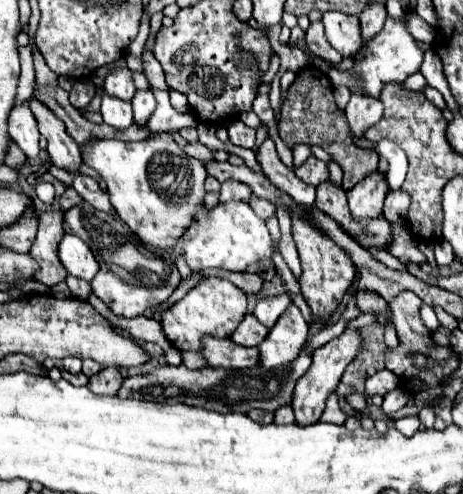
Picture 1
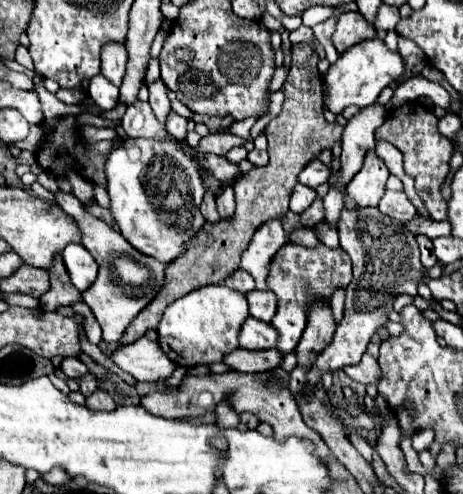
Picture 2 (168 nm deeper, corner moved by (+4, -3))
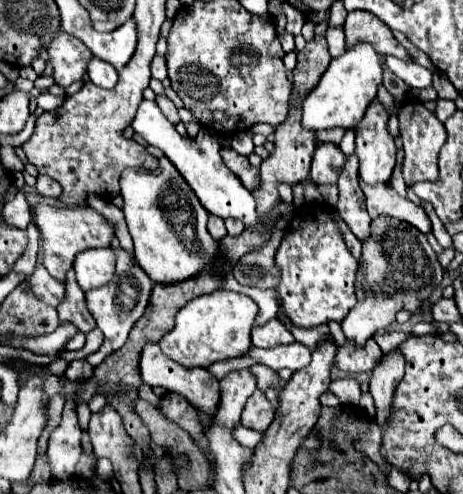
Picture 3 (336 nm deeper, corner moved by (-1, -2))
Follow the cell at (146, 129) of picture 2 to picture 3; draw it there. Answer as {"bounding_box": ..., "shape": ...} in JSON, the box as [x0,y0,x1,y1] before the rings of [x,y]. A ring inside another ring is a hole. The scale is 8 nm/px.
{"bounding_box":[131,99,257,225],"shape":[[[143,99],[137,115],[131,123],[131,127],[149,143],[159,147],[169,159],[171,163],[179,169],[179,173],[185,177],[185,181],[193,187],[195,195],[199,197],[201,205],[219,217],[233,217],[233,219],[241,219],[245,225],[253,225],[257,223],[257,211],[255,211],[255,199],[251,195],[249,189],[243,187],[243,183],[223,165],[221,161],[221,147],[217,143],[217,135],[213,135],[211,131],[199,131],[199,135],[195,139],[191,137],[183,137],[177,133],[175,125],[167,121],[167,117],[161,113],[161,109],[157,107],[155,101],[147,101]]]}

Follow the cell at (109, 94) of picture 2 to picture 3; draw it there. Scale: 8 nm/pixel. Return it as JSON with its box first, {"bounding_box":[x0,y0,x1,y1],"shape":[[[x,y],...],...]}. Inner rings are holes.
{"bounding_box":[87,57,117,89],"shape":[[[97,57],[91,59],[91,63],[87,67],[87,75],[89,75],[91,83],[95,83],[101,89],[113,89],[113,85],[117,85],[117,71],[109,63],[105,63]]]}

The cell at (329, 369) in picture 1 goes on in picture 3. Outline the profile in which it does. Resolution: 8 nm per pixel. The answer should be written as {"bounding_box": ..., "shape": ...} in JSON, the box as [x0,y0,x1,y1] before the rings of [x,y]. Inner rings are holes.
{"bounding_box":[341,215,443,345],"shape":[[[379,215],[371,221],[369,239],[363,241],[363,255],[355,279],[357,303],[341,323],[345,337],[355,345],[365,345],[367,339],[395,321],[397,311],[419,309],[441,279],[443,267],[439,265],[437,253],[431,249],[427,237],[405,221]]]}

